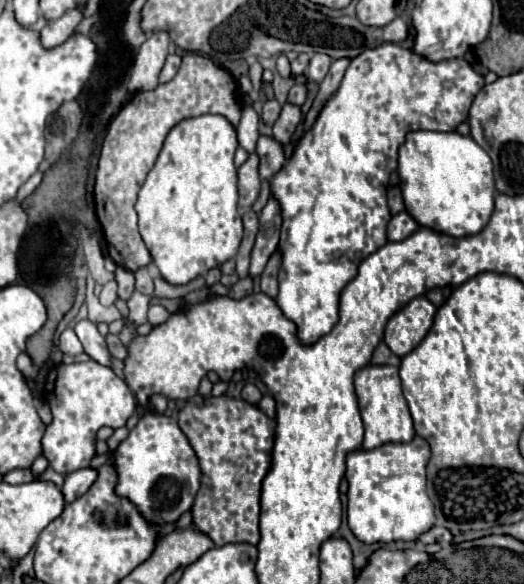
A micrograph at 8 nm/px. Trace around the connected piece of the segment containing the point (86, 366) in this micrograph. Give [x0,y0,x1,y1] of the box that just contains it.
[43,360,135,474]

